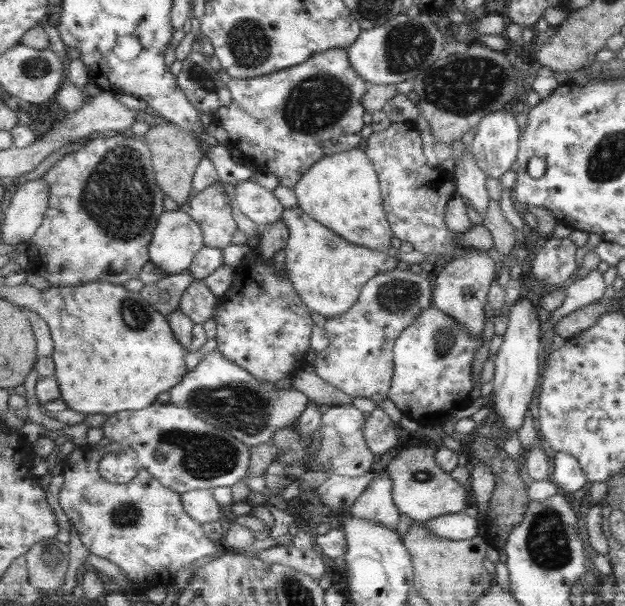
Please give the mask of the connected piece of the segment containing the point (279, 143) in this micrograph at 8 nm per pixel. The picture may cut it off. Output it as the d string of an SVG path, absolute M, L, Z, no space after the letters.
M331 48L315 54L311 59L295 68L275 71L267 75L240 79L227 74L222 68L218 70L221 80L230 88L233 104L221 107L213 115L215 124L227 132L229 144L246 154L246 160L259 170L267 170L280 180L281 185L295 188L303 175L319 159L337 152L347 152L364 146L362 137L366 107L362 103L370 84L350 63L351 58L345 48Z

